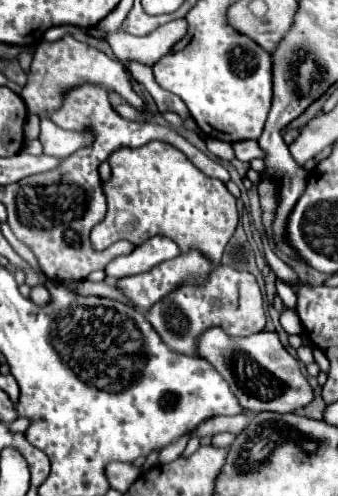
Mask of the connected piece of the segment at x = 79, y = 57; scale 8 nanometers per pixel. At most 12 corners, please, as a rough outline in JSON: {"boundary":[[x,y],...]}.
{"boundary":[[67,35],[35,49],[29,113],[59,109],[87,81],[144,109],[127,67]]}

